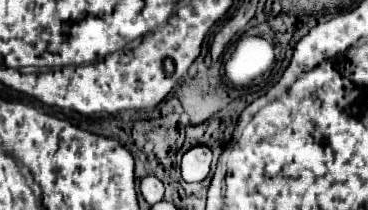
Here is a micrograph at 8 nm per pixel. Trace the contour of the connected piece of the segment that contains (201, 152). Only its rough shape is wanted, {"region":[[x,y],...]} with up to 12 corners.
{"region":[[193,146],[183,154],[185,182],[203,182],[209,174],[211,150]]}

